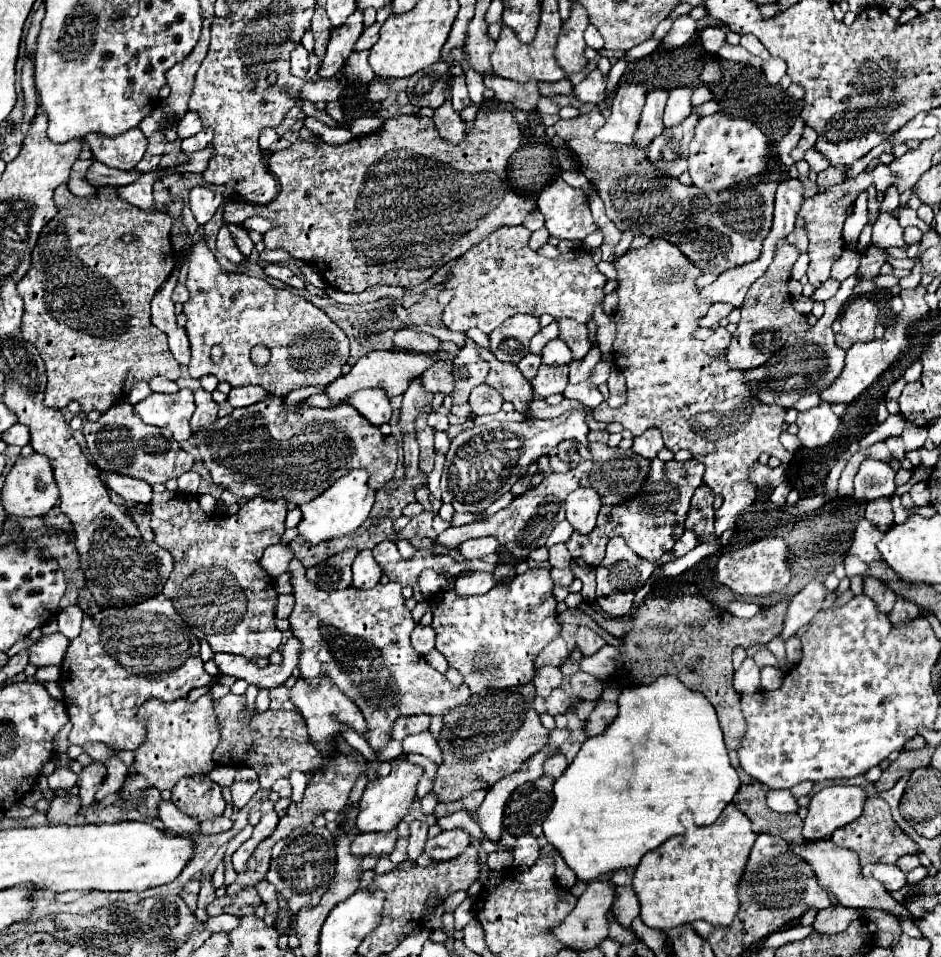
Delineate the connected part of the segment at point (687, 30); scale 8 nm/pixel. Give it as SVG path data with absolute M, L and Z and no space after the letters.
M679 16L673 22L673 26L667 32L667 36L663 38L661 48L667 50L667 52L671 52L675 48L681 48L695 34L695 30L697 30L697 26L695 26L695 20L691 16Z

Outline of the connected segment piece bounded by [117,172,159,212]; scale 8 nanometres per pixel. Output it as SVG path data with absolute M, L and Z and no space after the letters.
M155 172L141 174L137 182L117 188L117 190L119 190L119 196L121 196L123 200L127 200L127 202L135 204L137 208L147 210L147 208L151 208L151 206L153 206L153 212L159 212L159 210L157 210L157 206L155 206L153 194L151 194L151 184L153 184L153 182L151 182L151 178L153 178L153 182L155 182L155 178L157 178L157 176L155 176Z

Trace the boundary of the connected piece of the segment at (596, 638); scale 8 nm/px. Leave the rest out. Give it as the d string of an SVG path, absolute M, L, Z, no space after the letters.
M579 626L579 630L577 630L577 646L581 648L583 656L591 656L591 654L595 654L601 646L605 646L605 640L603 640L597 632L593 632L591 628Z

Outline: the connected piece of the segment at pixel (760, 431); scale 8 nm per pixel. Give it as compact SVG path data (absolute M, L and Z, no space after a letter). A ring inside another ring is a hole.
M663 238L651 240L647 246L639 248L637 252L631 250L631 252L627 252L625 256L621 256L621 258L615 262L615 268L617 268L617 280L619 280L617 294L619 294L619 300L621 300L621 302L619 302L619 310L615 312L615 324L617 324L615 354L617 354L617 358L619 358L619 362L615 362L615 364L617 364L617 368L623 370L623 374L627 376L627 388L629 388L629 390L627 390L627 402L625 402L621 408L610 409L608 404L604 401L597 406L597 408L593 409L593 418L595 418L597 422L605 422L605 424L621 422L633 436L641 436L649 426L657 426L659 432L661 432L661 436L663 436L663 440L665 440L665 446L667 446L671 452L679 452L681 448L691 450L691 452L693 452L693 458L705 464L705 484L707 484L713 492L717 492L717 494L723 496L723 506L721 506L721 508L717 510L717 514L715 514L715 534L717 534L717 538L721 538L721 534L723 534L727 528L733 528L733 526L735 526L737 514L755 502L757 488L755 488L755 484L749 482L749 470L757 464L759 456L765 452L765 454L769 454L769 456L779 458L781 462L791 460L791 454L789 454L789 452L781 446L781 442L779 442L781 424L783 424L783 418L785 418L785 408L779 406L779 404L763 404L761 400L757 400L757 398L753 396L751 388L747 386L747 380L745 380L745 376L743 376L743 370L735 370L735 368L727 366L727 362L725 362L725 348L731 344L731 334L729 334L727 330L715 330L707 340L697 340L697 338L693 338L693 332L699 328L699 320L701 320L701 318L707 314L707 310L711 308L711 302L709 302L709 300L701 300L701 298L699 298L701 288L695 286L695 280L697 280L703 272L701 272L691 260L687 260L685 254L683 254L677 246L669 244L669 242L663 240ZM743 408L751 408L751 412L745 414Z

